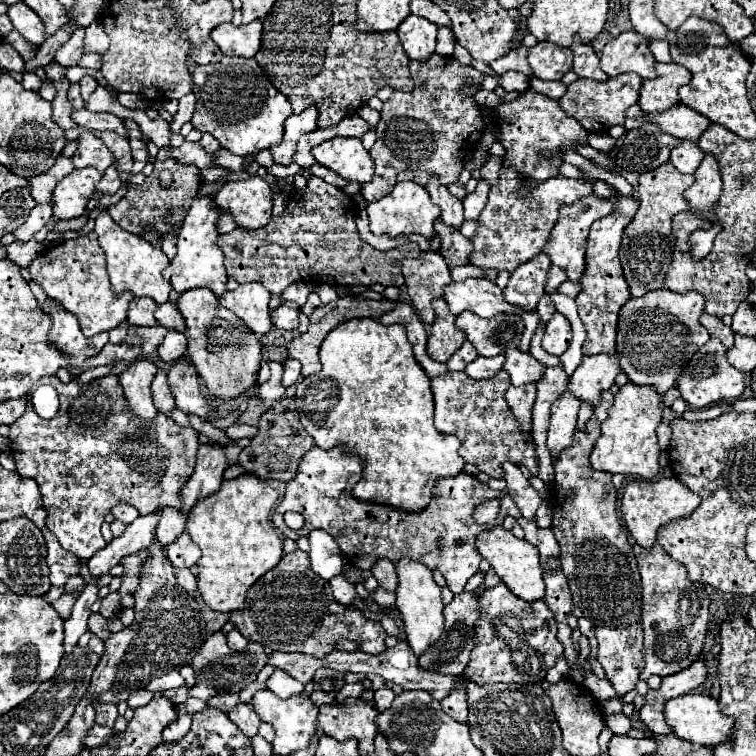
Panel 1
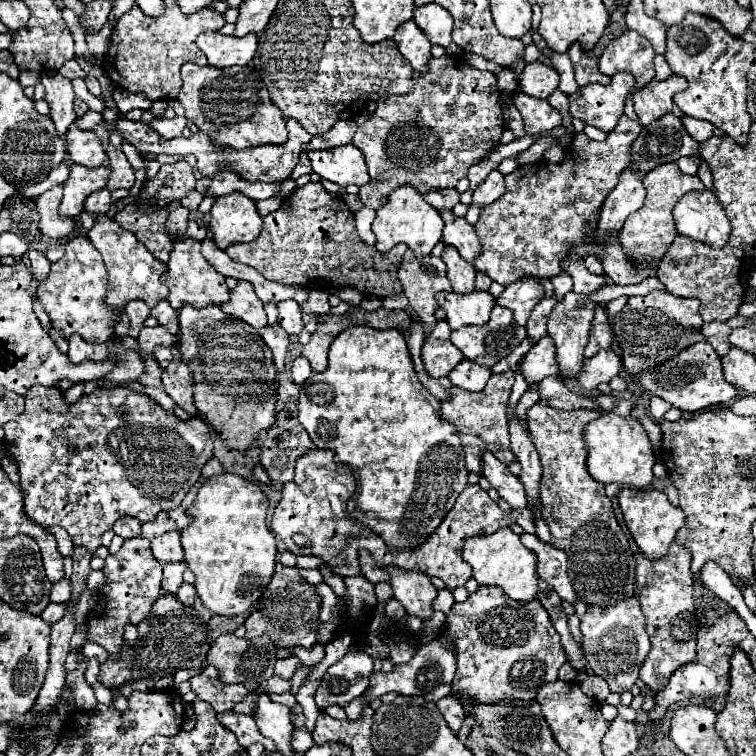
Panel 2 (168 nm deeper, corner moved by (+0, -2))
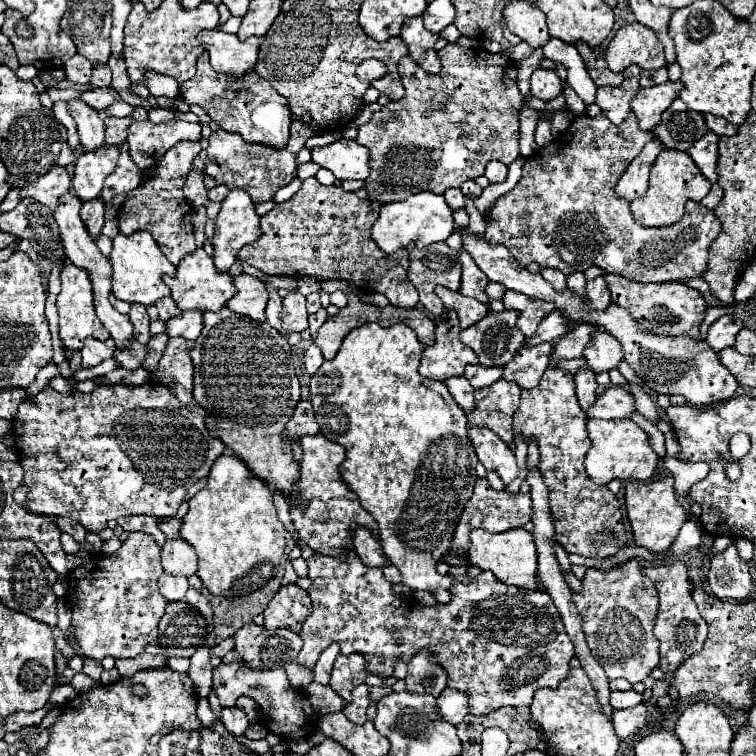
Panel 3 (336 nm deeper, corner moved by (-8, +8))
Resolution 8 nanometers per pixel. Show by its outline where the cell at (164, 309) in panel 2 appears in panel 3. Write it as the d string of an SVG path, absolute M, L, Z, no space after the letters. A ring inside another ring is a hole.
M165 296L161 300L157 300L157 310L159 310L159 320L167 322L171 316L179 316L181 314L181 308L177 308L177 304L173 304L171 296Z

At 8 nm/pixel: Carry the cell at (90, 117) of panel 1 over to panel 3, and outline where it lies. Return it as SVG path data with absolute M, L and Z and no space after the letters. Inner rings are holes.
M301 120L291 122L291 138L285 148L273 148L265 144L249 144L235 132L225 132L225 130L215 130L209 136L209 146L207 146L207 162L205 162L205 174L215 178L217 184L227 184L229 188L245 188L253 202L267 202L273 200L275 192L289 184L295 178L295 156L297 152L305 146L305 142L315 136L315 132Z

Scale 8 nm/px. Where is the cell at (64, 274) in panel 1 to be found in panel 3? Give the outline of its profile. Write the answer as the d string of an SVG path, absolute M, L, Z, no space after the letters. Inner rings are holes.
M69 262L61 270L61 292L57 296L57 312L59 312L59 336L61 336L63 346L67 346L69 350L83 348L83 340L89 336L93 336L97 340L109 338L109 332L97 320L97 314L95 314L89 272L85 272L83 268L77 268L75 264L69 264Z

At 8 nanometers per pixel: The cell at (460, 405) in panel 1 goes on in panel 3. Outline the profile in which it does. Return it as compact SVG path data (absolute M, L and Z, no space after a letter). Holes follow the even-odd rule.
M497 380L489 388L475 390L475 410L467 414L469 426L493 430L505 444L513 442L513 412L519 408L521 388L507 380Z

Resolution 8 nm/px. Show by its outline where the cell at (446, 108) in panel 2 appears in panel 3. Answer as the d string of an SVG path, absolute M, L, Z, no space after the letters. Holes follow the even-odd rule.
M447 44L445 48L438 51L442 64L441 74L427 74L419 64L413 62L411 56L401 58L399 66L401 66L401 80L405 87L405 96L401 100L393 100L393 102L385 104L379 112L375 112L371 116L371 120L367 124L363 124L359 128L357 142L369 148L369 152L371 152L371 170L375 174L381 174L379 178L367 178L365 180L365 190L369 192L371 200L379 200L381 204L387 204L387 202L395 202L395 200L405 200L407 196L411 196L419 190L431 190L435 194L443 194L447 188L459 188L465 180L475 180L477 176L481 176L485 172L487 162L493 160L493 158L507 164L507 166L519 158L519 112L523 108L523 96L517 88L516 63L505 54L493 54L485 49L471 50L471 48L463 48L459 44Z

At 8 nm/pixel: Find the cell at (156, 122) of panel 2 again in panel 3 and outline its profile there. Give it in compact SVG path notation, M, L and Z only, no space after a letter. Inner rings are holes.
M151 120L137 122L129 126L129 154L139 168L153 168L161 156L175 146L179 140L199 140L201 124L191 124L183 120L169 120L163 124L153 124Z

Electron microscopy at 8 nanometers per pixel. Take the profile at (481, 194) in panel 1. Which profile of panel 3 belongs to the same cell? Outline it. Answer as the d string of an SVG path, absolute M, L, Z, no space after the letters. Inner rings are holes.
M491 160L485 168L485 176L489 178L489 182L503 182L507 178L507 166L501 164L499 160Z

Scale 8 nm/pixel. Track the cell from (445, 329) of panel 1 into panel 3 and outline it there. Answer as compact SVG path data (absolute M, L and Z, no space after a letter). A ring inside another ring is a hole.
M447 312L445 318L437 320L435 344L423 350L419 372L433 380L447 380L451 376L461 376L467 364L477 364L477 354L461 344L459 340L459 320L457 312Z

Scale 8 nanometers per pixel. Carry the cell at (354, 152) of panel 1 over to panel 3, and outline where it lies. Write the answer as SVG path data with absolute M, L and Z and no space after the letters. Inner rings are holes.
M341 138L329 146L319 146L311 150L313 162L321 168L333 172L335 178L347 180L367 180L369 178L369 150L355 140Z

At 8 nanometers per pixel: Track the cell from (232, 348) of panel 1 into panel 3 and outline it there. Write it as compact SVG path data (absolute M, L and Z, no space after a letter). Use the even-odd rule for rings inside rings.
M223 308L219 312L203 312L205 328L201 336L195 340L195 348L191 350L191 358L195 364L195 380L193 380L193 398L199 406L207 410L205 424L211 436L217 436L231 448L253 472L253 476L265 480L275 490L285 494L291 492L291 486L297 482L299 464L293 460L291 442L283 438L289 418L299 402L301 386L295 376L295 366L291 364L291 346L287 336L279 334L267 322L255 322L245 316L237 316Z

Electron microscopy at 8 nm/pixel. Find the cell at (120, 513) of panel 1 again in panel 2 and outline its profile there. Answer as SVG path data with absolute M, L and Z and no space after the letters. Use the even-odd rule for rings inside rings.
M123 516L113 524L113 532L121 538L135 538L141 534L141 522L131 516Z

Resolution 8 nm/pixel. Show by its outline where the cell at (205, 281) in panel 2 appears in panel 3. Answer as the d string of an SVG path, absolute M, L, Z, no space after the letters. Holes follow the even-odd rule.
M197 248L195 252L185 256L185 260L181 260L181 264L177 266L177 274L173 277L163 275L163 282L171 288L171 296L183 312L185 310L219 312L235 292L231 274L229 272L217 272L213 258L207 256L207 252L203 248Z

